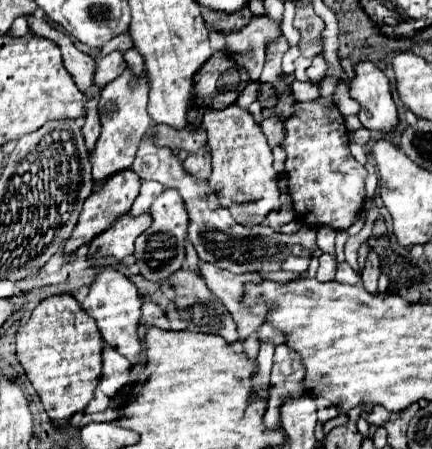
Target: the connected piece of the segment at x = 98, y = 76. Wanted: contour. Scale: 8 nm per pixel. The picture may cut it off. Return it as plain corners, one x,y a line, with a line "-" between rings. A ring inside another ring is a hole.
113,51
97,61
94,83
103,89
127,69
127,63
119,51

